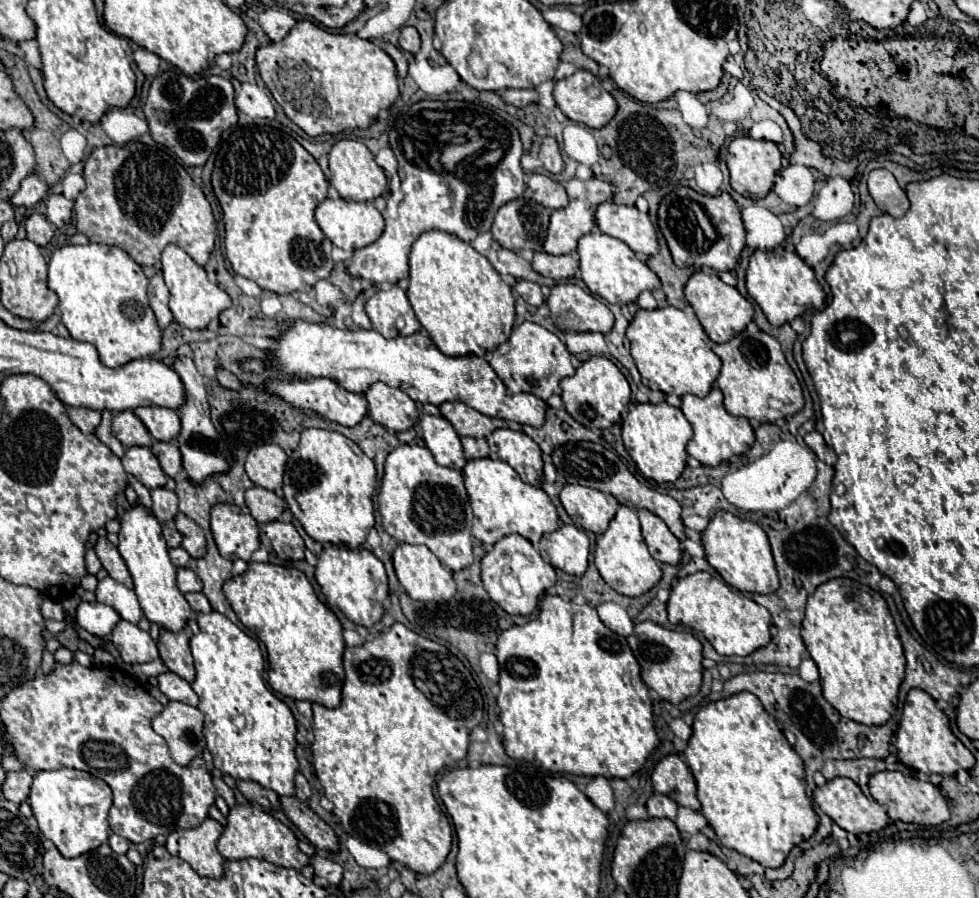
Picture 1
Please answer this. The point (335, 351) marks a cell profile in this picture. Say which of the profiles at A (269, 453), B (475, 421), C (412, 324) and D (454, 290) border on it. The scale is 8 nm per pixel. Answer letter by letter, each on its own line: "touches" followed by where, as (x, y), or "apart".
A: apart
B: touches (476, 409)
C: touches (395, 336)
D: touches (445, 353)

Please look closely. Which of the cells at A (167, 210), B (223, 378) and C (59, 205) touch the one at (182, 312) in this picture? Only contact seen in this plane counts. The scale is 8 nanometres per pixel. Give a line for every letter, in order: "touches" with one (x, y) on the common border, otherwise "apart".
A: touches (183, 251)
B: apart
C: apart

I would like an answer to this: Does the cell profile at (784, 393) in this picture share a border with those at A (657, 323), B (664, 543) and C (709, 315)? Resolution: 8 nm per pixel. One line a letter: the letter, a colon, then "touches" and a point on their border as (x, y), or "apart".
A: touches (719, 359)
B: apart
C: touches (730, 339)

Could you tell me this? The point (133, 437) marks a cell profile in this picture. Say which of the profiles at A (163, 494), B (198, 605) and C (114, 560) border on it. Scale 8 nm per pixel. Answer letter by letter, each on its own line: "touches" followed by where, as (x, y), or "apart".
A: apart
B: apart
C: apart

